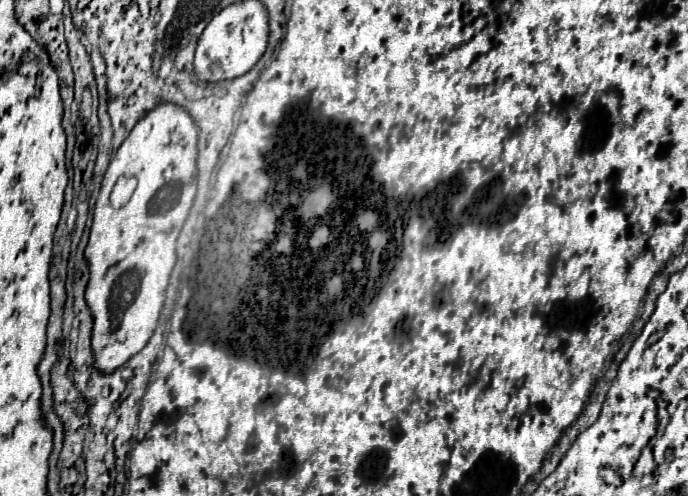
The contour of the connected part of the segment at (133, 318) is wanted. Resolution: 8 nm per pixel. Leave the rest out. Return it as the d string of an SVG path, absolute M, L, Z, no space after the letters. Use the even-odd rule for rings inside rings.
M164 102L136 122L102 180L84 254L90 264L86 302L94 316L92 350L96 368L104 374L138 354L156 330L166 286L176 264L176 240L196 194L196 158L198 128L194 118L182 106ZM118 176L136 176L138 186L130 202L114 210L108 198Z

